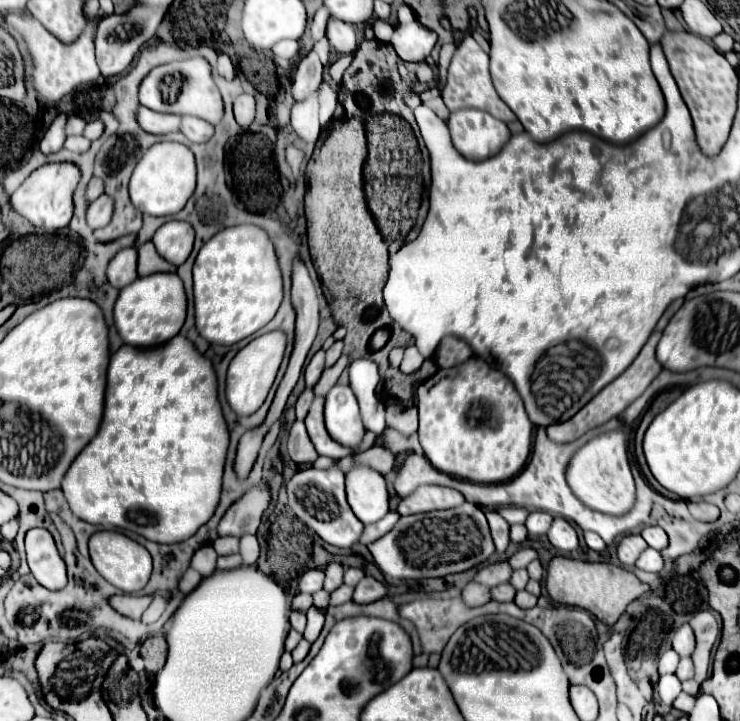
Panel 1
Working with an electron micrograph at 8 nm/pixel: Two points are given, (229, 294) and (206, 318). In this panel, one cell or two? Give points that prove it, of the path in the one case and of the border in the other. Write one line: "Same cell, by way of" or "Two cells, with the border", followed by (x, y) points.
Same cell, by way of (204, 315)

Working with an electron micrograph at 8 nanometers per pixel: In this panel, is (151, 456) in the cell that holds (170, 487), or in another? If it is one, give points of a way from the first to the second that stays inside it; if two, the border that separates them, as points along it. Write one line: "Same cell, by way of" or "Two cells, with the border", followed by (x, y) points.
Same cell, by way of (163, 490)

